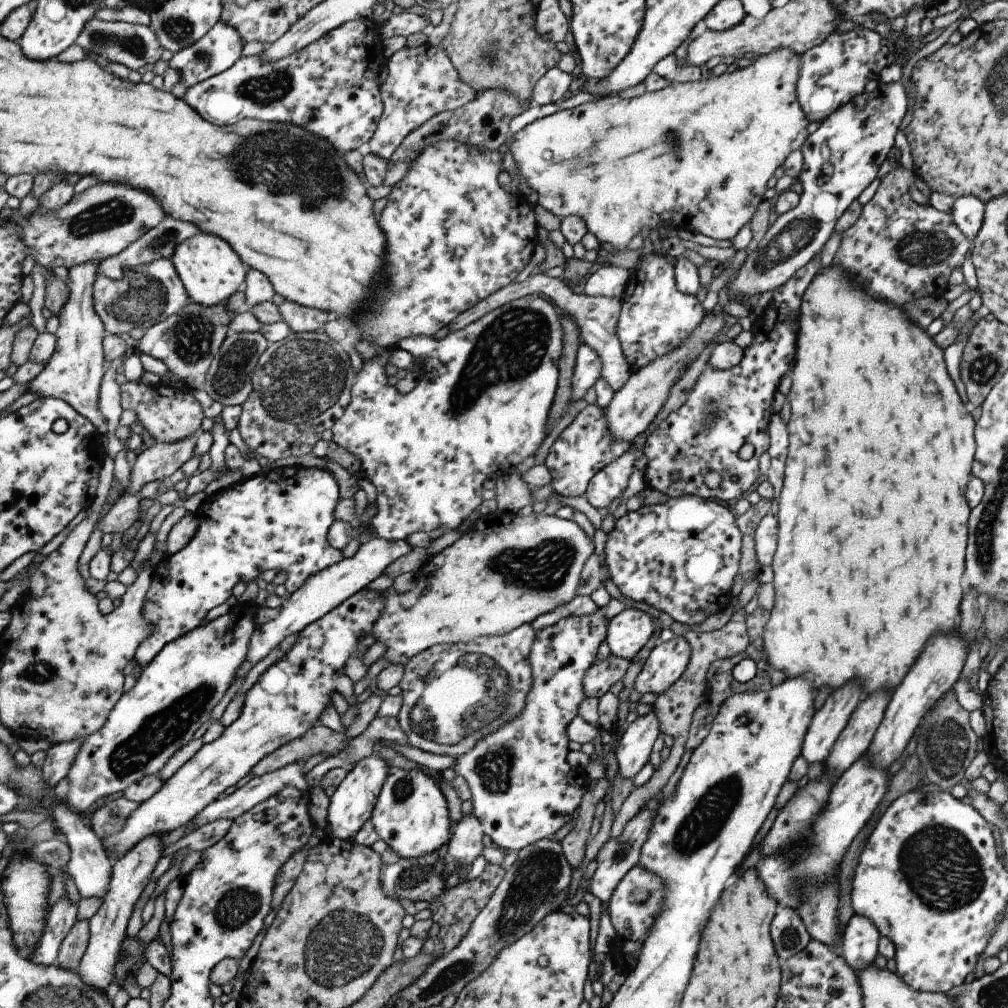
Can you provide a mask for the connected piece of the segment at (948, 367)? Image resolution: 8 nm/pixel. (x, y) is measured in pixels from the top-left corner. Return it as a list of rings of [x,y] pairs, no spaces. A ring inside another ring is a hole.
[[[980,305],[978,310],[974,312],[972,317],[970,317],[967,322],[964,322],[963,325],[959,328],[955,341],[947,348],[943,350],[943,361],[945,362],[945,370],[949,374],[953,385],[955,386],[955,391],[959,395],[959,399],[965,405],[965,409],[968,412],[971,412],[975,406],[969,404],[969,400],[965,396],[965,390],[963,390],[963,382],[960,379],[960,360],[962,355],[962,349],[964,348],[968,335],[973,327],[973,324],[976,323],[981,317],[986,316],[989,312],[988,308]],[[975,321],[975,323],[973,323]]]

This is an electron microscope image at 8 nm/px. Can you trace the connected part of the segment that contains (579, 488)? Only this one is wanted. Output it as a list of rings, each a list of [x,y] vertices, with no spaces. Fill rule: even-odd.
[[[588,404],[551,443],[544,458],[550,476],[550,484],[559,496],[583,496],[587,483],[600,468],[630,450],[627,441],[618,441],[608,435],[604,419],[605,408]]]

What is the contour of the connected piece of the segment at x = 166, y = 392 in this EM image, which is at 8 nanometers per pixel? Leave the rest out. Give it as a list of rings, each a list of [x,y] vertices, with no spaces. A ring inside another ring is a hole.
[[[129,381],[120,385],[122,405],[125,410],[133,410],[137,419],[159,443],[172,443],[183,440],[201,431],[203,405],[191,394],[167,383],[150,385],[143,381]]]

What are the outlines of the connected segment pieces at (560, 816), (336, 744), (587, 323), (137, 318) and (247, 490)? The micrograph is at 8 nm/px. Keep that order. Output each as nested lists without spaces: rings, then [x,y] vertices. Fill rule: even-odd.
[[[599,608],[598,612],[591,615],[568,615],[535,632],[527,657],[532,683],[525,707],[512,721],[479,740],[472,751],[457,757],[455,772],[469,781],[474,813],[479,817],[482,831],[485,836],[489,836],[493,845],[518,851],[538,840],[551,838],[558,828],[573,820],[571,814],[580,805],[585,789],[579,784],[573,784],[573,767],[565,759],[569,751],[565,731],[569,721],[577,715],[577,706],[585,698],[582,691],[583,673],[595,660],[597,647],[605,638],[604,610]]]
[[[319,721],[306,735],[266,756],[251,773],[253,777],[262,777],[319,752],[329,753],[329,758],[341,752],[350,742],[345,740],[343,733],[335,733]]]
[[[538,273],[531,278],[526,278],[519,284],[509,284],[506,287],[500,288],[498,291],[486,296],[485,299],[480,300],[479,304],[476,304],[473,308],[463,312],[463,316],[458,316],[453,323],[449,324],[449,332],[455,332],[469,326],[479,320],[484,314],[487,314],[490,310],[501,306],[502,304],[511,302],[512,300],[521,298],[523,295],[537,295],[547,296],[551,298],[554,304],[559,306],[561,310],[573,317],[573,320],[578,328],[581,340],[588,347],[591,347],[595,354],[599,357],[601,363],[600,377],[604,378],[609,384],[613,392],[618,391],[631,374],[631,368],[629,368],[626,360],[624,359],[619,339],[615,334],[615,325],[620,313],[620,299],[619,297],[604,297],[604,296],[589,296],[585,294],[575,294],[571,291],[569,286],[563,282],[560,278],[548,277],[541,273]]]
[[[168,258],[130,268],[120,279],[101,273],[94,282],[94,307],[109,333],[129,332],[135,327],[149,330],[154,324],[179,312],[189,297],[174,261]]]
[[[294,464],[275,467],[267,473],[259,472],[207,496],[195,513],[200,518],[200,525],[193,540],[177,554],[164,556],[154,567],[153,582],[144,604],[145,616],[154,625],[154,631],[141,643],[135,662],[145,670],[167,644],[185,636],[194,628],[201,627],[207,614],[215,606],[223,604],[241,581],[246,583],[257,576],[268,577],[286,571],[288,578],[284,586],[292,594],[297,592],[310,576],[341,562],[344,559],[343,552],[336,549],[329,540],[330,528],[335,522],[335,511],[340,499],[339,484],[333,472]]]

